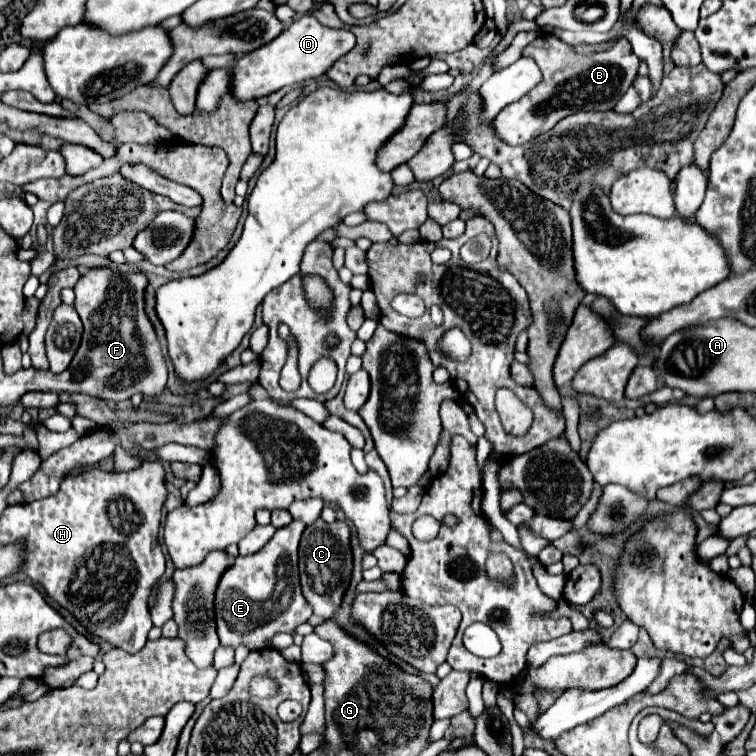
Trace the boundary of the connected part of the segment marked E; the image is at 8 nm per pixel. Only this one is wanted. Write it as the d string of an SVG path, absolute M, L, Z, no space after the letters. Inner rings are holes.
M292 520L288 526L278 528L274 538L268 540L268 544L250 556L236 556L236 562L232 568L228 568L218 584L216 590L216 626L218 626L218 636L222 646L238 648L246 646L250 652L266 648L266 642L278 634L278 632L288 632L294 636L294 644L302 644L302 636L296 634L296 628L304 624L312 616L312 606L306 602L300 590L300 580L298 580L298 542L304 532L304 522Z

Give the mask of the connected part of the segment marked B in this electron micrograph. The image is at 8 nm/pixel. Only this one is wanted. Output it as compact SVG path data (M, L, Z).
M548 32L540 34L530 46L526 46L524 56L532 56L538 62L544 80L532 88L532 92L506 106L494 118L498 138L508 144L524 144L542 132L548 132L558 120L580 110L612 110L620 96L624 96L624 92L632 86L640 64L640 58L632 52L632 46L626 38L620 38L612 48L604 52L578 54L570 44Z

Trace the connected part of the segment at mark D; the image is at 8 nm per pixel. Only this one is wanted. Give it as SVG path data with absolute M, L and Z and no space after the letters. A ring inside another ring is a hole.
M306 14L294 20L276 40L272 40L264 48L258 48L252 54L236 60L236 66L232 68L232 96L238 100L254 100L260 96L268 96L284 86L324 76L328 68L332 68L332 64L352 48L354 34L350 30L332 30L328 26L322 26L312 14Z

